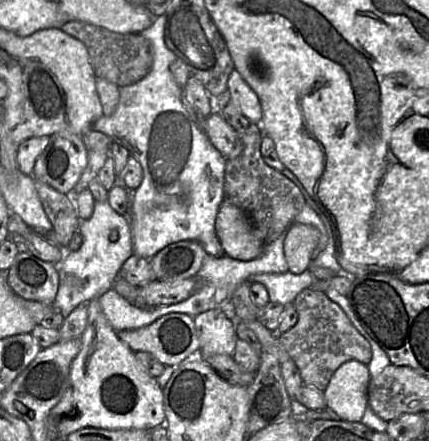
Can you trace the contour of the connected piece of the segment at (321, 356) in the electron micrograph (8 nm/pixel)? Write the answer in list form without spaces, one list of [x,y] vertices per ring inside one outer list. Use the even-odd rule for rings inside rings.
[[[306,288],[292,302],[297,312],[297,322],[288,331],[278,334],[279,341],[298,368],[303,384],[324,391],[334,372],[348,361],[368,365],[372,358],[369,343],[352,326],[342,309],[331,301],[324,292]]]

